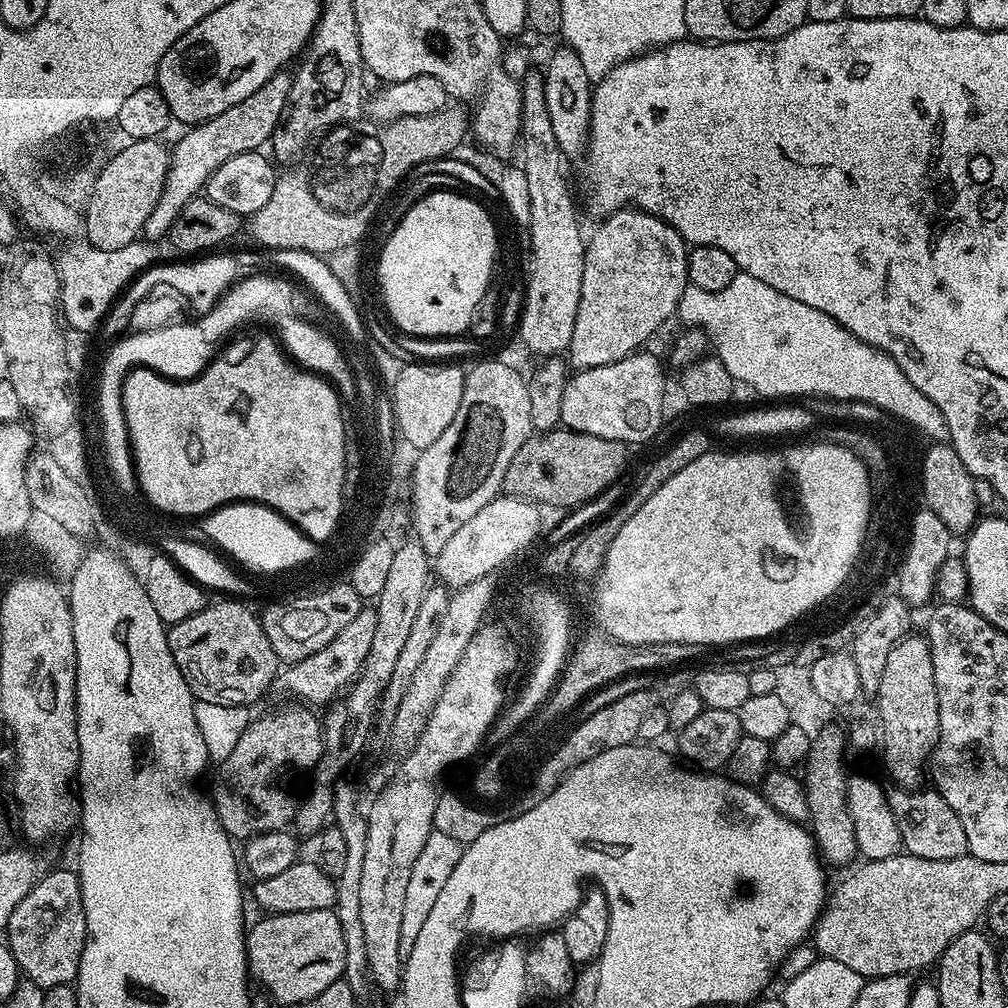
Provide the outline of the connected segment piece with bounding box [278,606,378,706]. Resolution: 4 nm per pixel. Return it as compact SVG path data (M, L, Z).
M361 607L360 613L346 626L318 654L310 654L310 658L300 660L296 664L288 664L279 673L279 687L289 692L289 697L303 702L308 706L314 704L327 705L335 701L351 685L360 674L361 666L366 662L366 654L370 654L370 645L374 639L374 629L378 627L375 607Z

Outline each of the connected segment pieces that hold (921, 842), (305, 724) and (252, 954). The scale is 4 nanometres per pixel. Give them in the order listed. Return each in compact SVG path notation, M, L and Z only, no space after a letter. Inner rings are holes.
M899 786L893 789L888 792L888 801L894 810L894 818L898 822L900 831L900 842L907 855L931 860L962 858L969 855L966 830L962 830L962 822L958 819L958 814L950 810L950 802L946 802L946 798L942 798L940 792L908 791Z
M288 702L285 708L269 714L265 720L253 719L246 726L242 738L238 738L238 746L230 750L228 757L219 765L220 777L216 780L216 793L211 793L210 799L216 806L216 813L222 826L233 838L251 838L262 835L263 832L279 832L287 829L293 823L298 809L298 800L288 796L288 775L292 768L304 768L316 763L324 750L322 739L322 724L312 717L311 709L300 702Z
M333 909L272 914L266 919L269 920L258 921L246 932L248 975L255 983L257 980L268 987L267 995L277 1005L294 1006L306 1002L343 977L346 943Z

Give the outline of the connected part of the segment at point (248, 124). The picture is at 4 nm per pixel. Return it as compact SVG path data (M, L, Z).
M281 70L266 82L250 98L238 102L238 106L230 106L230 110L222 110L209 120L189 127L188 132L176 145L171 145L168 158L168 173L164 176L164 189L154 206L150 210L150 218L146 218L143 235L156 240L167 237L170 226L182 214L186 202L190 202L205 191L210 174L222 166L222 162L230 162L230 158L238 158L238 154L255 152L263 149L264 143L273 139L273 133L281 127L282 117L288 106L288 95L292 85L293 73Z

